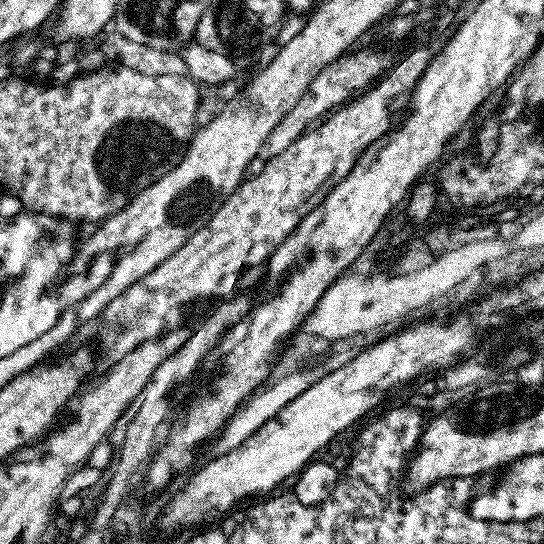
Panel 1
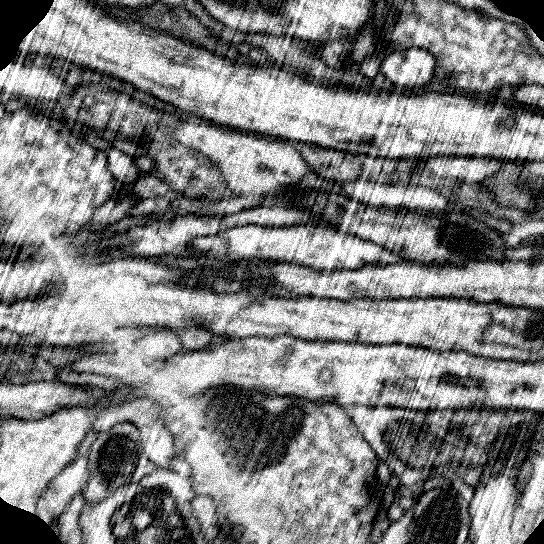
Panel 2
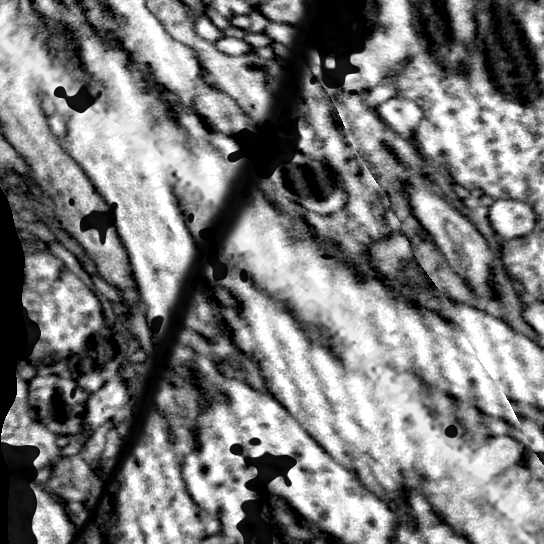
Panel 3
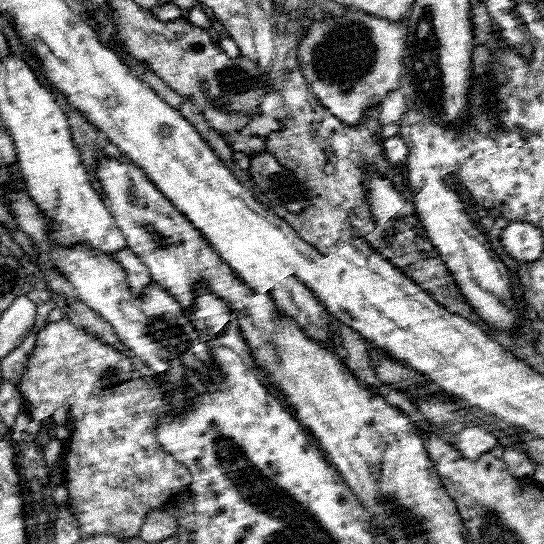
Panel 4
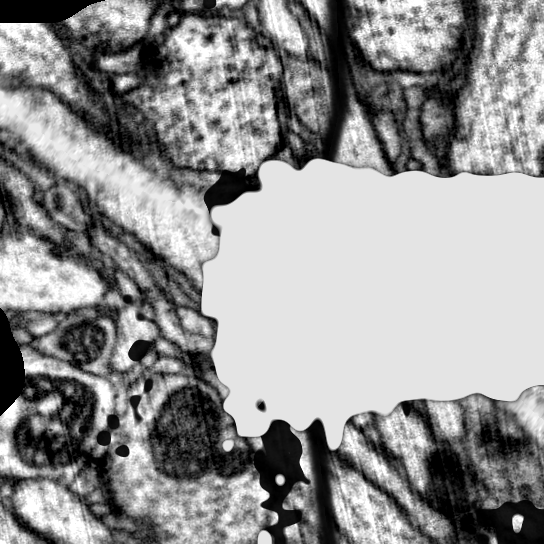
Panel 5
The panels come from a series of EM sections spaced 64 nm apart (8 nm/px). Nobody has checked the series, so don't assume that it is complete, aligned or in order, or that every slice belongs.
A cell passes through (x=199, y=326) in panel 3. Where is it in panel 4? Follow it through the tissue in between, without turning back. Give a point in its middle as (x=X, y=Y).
(x=139, y=278)

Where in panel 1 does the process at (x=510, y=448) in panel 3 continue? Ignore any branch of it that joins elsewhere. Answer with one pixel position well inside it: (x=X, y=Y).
(x=100, y=457)

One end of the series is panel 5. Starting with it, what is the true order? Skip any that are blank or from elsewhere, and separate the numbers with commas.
5, 2, 1, 4, 3

